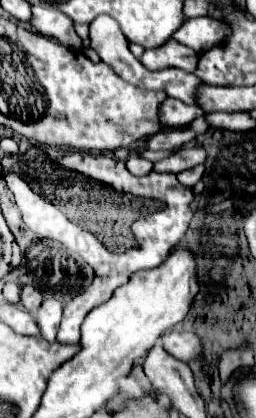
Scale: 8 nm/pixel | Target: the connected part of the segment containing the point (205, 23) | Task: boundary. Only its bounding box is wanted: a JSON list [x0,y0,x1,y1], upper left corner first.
[172,16,228,52]

